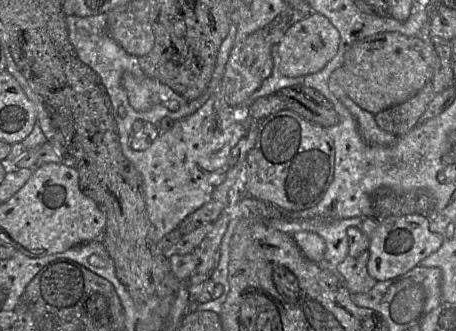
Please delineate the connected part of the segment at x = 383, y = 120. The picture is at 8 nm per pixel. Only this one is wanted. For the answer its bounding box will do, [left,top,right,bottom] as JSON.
[375,82,435,137]

